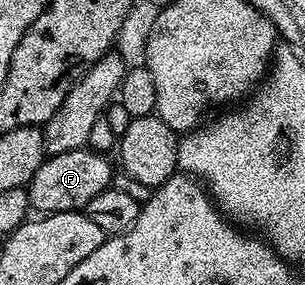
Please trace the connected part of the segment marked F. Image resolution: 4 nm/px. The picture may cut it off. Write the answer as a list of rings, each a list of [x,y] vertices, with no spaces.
[[[90,147],[48,156],[41,163],[41,167],[37,167],[37,175],[33,175],[33,179],[25,187],[32,210],[39,215],[86,210],[89,199],[101,195],[101,191],[112,188],[111,165],[107,160],[104,154]]]

